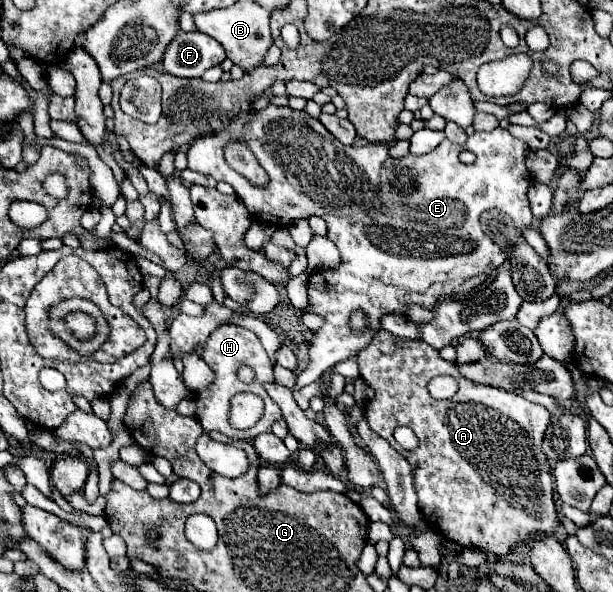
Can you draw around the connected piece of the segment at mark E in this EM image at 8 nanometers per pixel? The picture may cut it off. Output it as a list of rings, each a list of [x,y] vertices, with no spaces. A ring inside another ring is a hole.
[[[269,104],[265,110],[249,110],[249,114],[235,116],[233,120],[229,120],[229,126],[225,126],[225,130],[197,138],[187,150],[187,168],[231,184],[253,218],[281,228],[293,220],[321,216],[329,226],[329,238],[337,244],[341,252],[339,268],[331,272],[315,272],[309,278],[309,312],[321,314],[325,318],[325,324],[315,332],[309,348],[309,366],[297,376],[291,392],[297,392],[303,386],[315,382],[331,366],[355,356],[361,348],[365,348],[377,328],[381,328],[379,318],[381,314],[385,314],[381,312],[381,308],[385,310],[387,306],[389,312],[403,314],[405,302],[409,300],[431,310],[437,300],[467,294],[475,286],[483,284],[487,276],[495,274],[495,270],[507,260],[507,250],[487,238],[487,234],[481,230],[481,212],[491,208],[505,212],[519,232],[533,224],[527,200],[531,174],[525,166],[529,144],[513,138],[509,130],[495,128],[491,132],[475,132],[463,146],[443,140],[433,152],[423,156],[415,156],[409,152],[403,158],[393,158],[389,154],[389,148],[393,144],[395,140],[387,144],[367,144],[363,148],[343,146],[339,140],[333,138],[329,130],[325,130],[325,126],[317,118],[311,118],[305,110],[293,110],[289,106],[279,108]],[[231,142],[241,142],[249,146],[259,164],[265,168],[265,172],[269,174],[269,186],[265,190],[249,184],[241,174],[229,168],[223,150]],[[461,150],[473,152],[477,160],[471,166],[463,166],[459,162]],[[353,310],[363,310],[367,314],[367,330],[351,330],[349,316]]]

